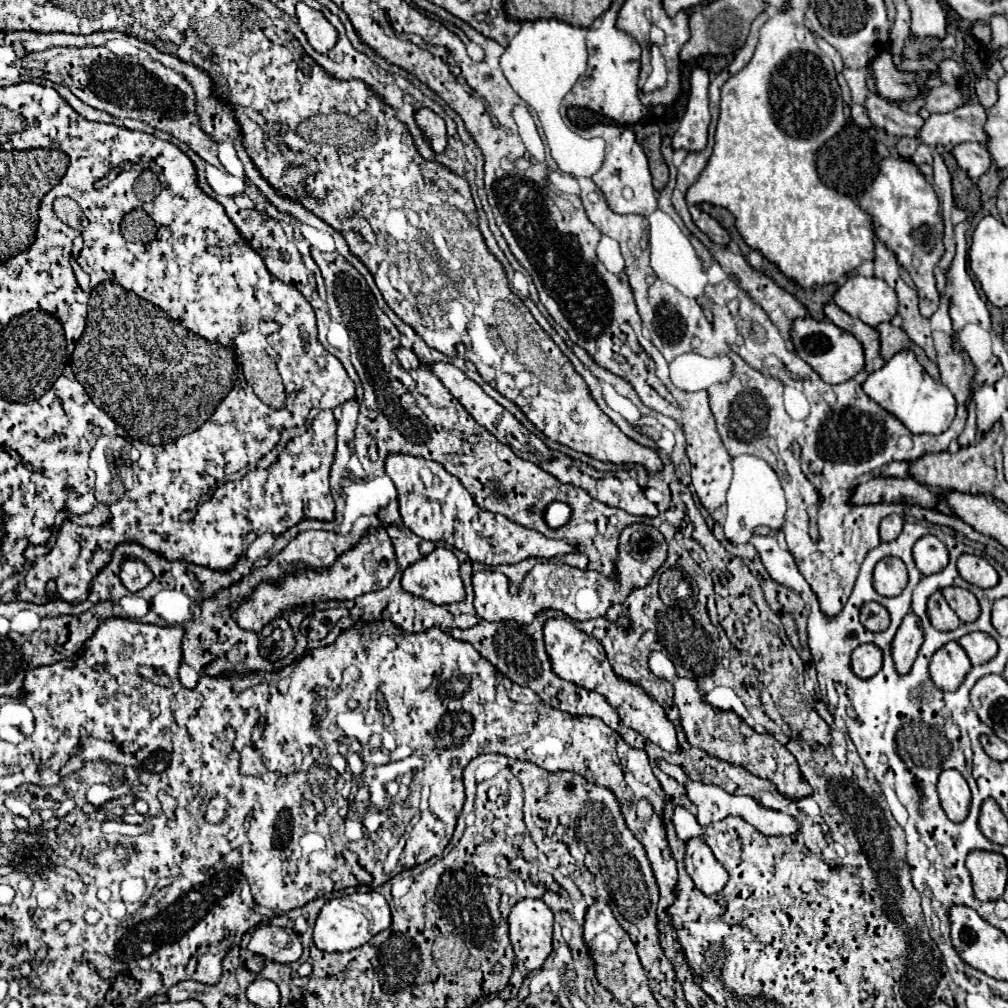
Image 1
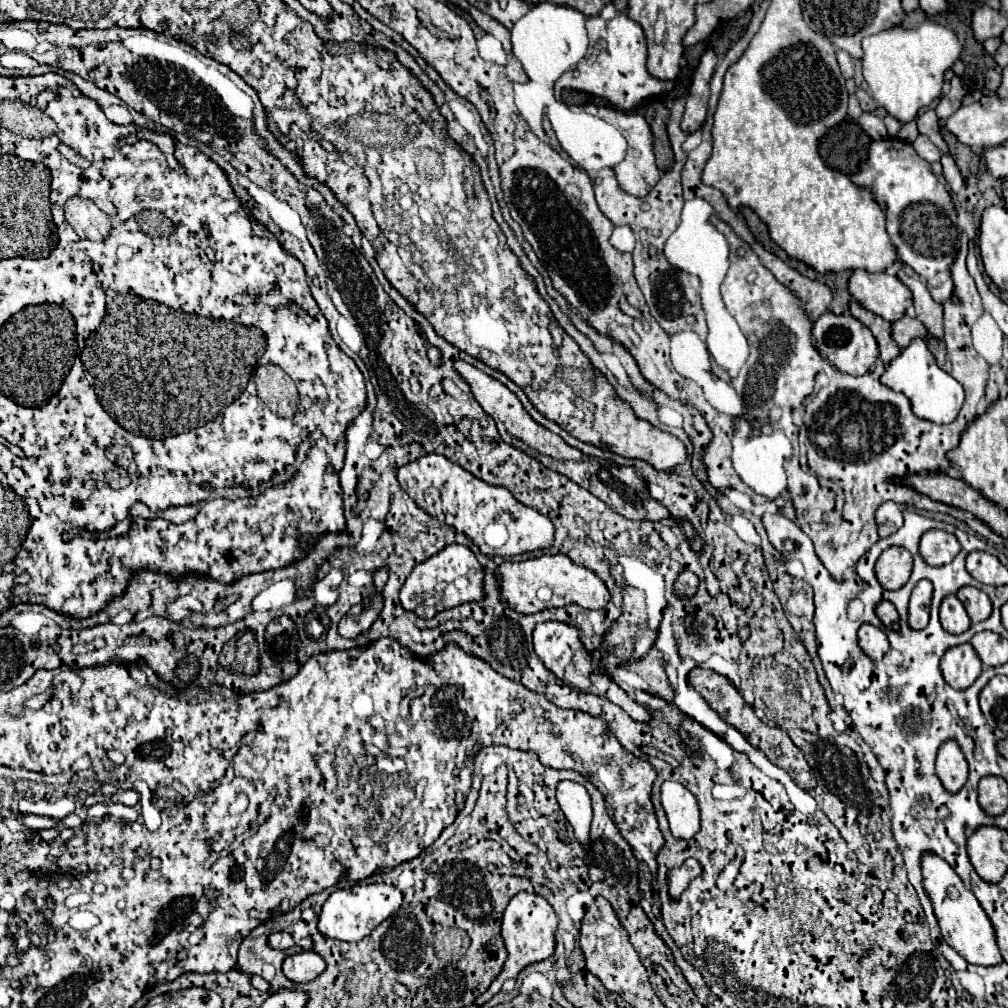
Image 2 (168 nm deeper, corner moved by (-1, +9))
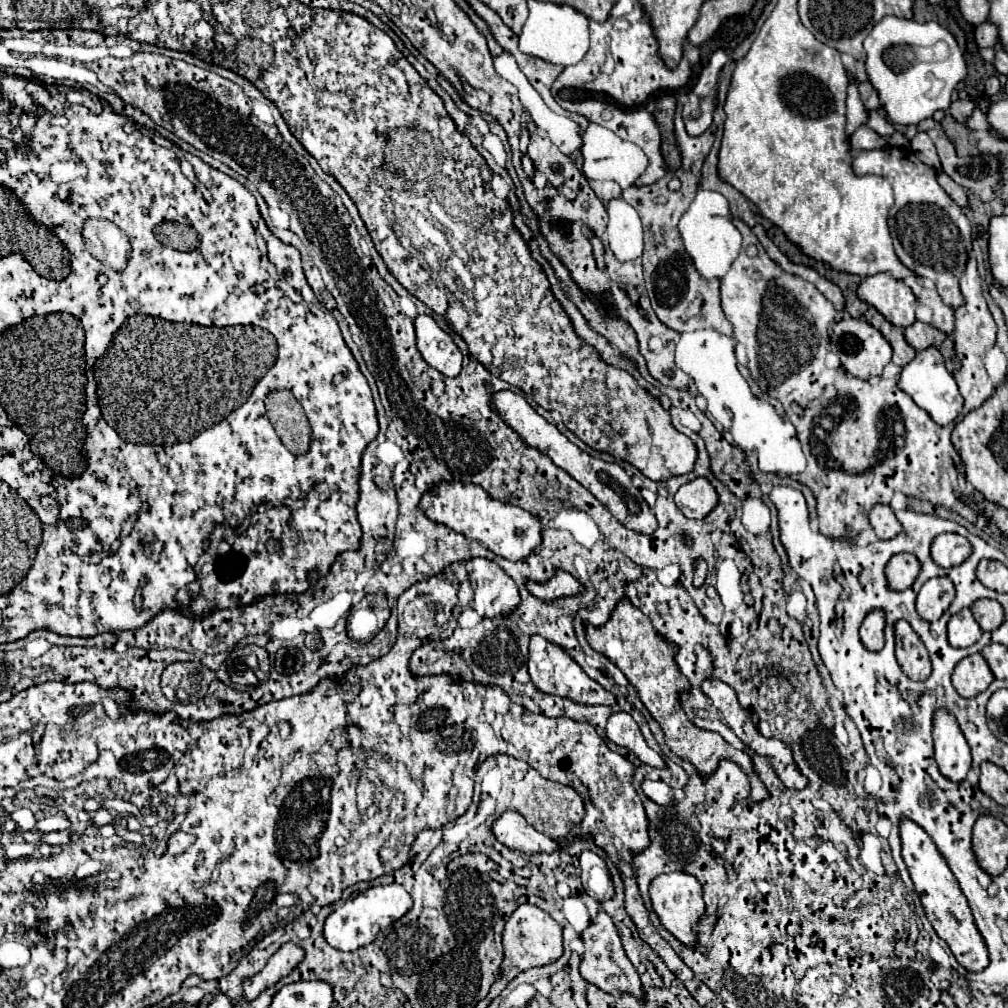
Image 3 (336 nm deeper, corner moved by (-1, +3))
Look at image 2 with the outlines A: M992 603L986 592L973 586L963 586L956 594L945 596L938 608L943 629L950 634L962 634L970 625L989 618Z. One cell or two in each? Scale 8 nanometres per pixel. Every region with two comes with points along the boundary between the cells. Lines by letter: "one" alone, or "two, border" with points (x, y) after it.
A: two, border (953, 595), (963, 606), (972, 622)

